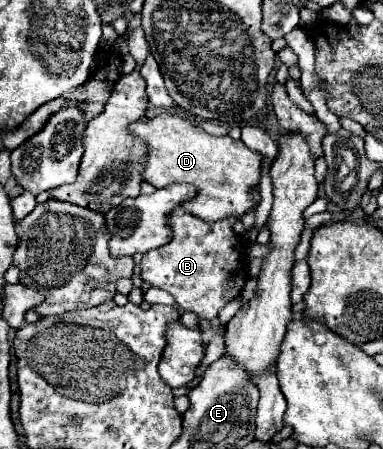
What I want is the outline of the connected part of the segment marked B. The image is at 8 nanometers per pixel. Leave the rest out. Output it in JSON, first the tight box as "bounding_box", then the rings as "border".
{"bounding_box":[142,209,248,319],"border":[[[186,209],[170,215],[174,237],[168,245],[148,251],[142,257],[142,279],[152,287],[168,291],[182,311],[192,311],[202,319],[214,319],[218,311],[242,291],[248,275],[242,263],[244,241],[232,231],[232,219],[206,223]]]}

